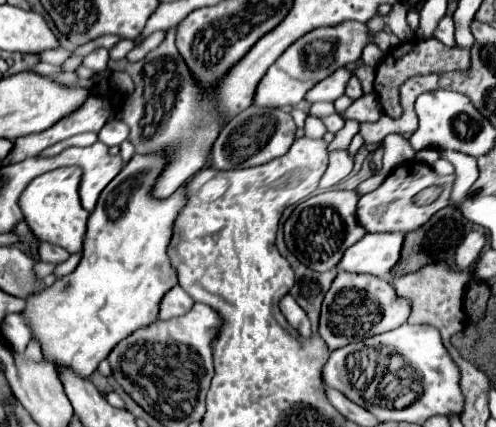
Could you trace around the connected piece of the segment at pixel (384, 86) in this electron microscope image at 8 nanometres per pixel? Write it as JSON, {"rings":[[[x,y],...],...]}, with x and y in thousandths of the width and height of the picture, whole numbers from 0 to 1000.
{"rings":[[[865,89],[865,94],[829,94],[829,98],[808,98],[804,108],[796,108],[792,117],[784,117],[784,126],[772,136],[772,145],[760,155],[760,178],[756,178],[756,215],[768,230],[772,258],[780,272],[800,276],[813,267],[808,239],[804,239],[804,206],[821,183],[833,178],[849,178],[849,173],[877,173],[877,164],[885,164],[885,155],[901,155],[901,145],[877,145],[877,131],[905,131],[905,164],[925,164],[925,169],[942,169],[950,159],[950,141],[946,141],[946,117],[929,117],[929,112],[905,112],[893,98]]]}

